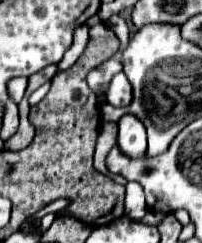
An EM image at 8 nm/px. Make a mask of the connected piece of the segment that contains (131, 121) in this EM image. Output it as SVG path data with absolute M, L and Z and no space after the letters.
M125 113L117 125L121 151L129 157L141 157L147 151L147 133L143 123L135 115Z

